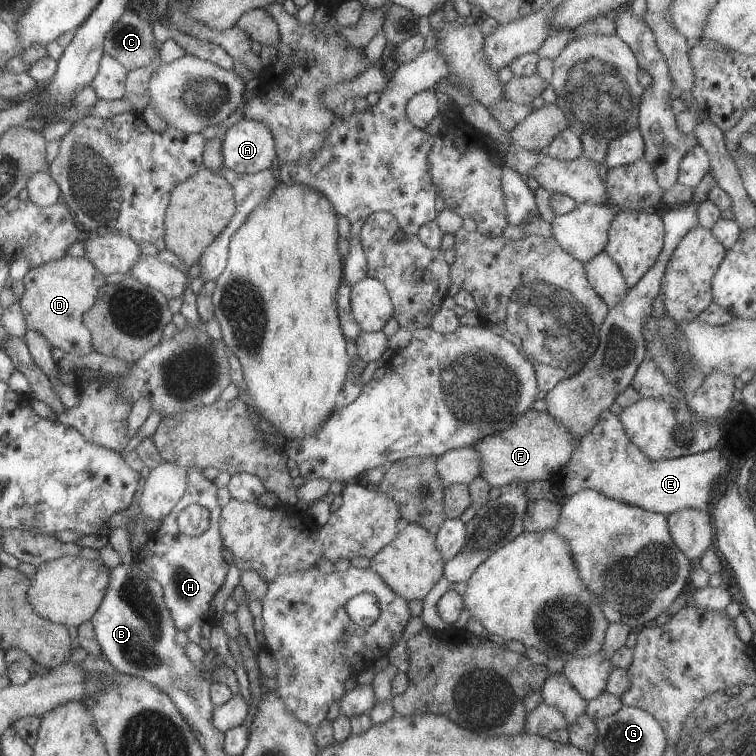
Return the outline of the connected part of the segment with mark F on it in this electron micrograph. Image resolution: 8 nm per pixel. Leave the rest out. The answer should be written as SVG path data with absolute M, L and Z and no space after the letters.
M527 410L519 414L507 428L501 429L489 438L483 438L472 448L481 454L481 472L479 476L489 487L505 487L515 482L528 484L534 481L550 480L556 472L569 462L579 440L567 432L551 414L546 411Z

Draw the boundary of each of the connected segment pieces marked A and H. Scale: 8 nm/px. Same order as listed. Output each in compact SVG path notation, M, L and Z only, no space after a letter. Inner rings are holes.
M239 120L221 140L223 165L239 174L276 168L275 140L263 122Z
M193 468L187 470L186 484L185 493L179 498L179 501L173 506L169 514L165 514L165 517L161 518L160 526L155 530L155 534L151 536L151 539L148 541L149 544L143 548L145 554L136 551L133 554L133 558L137 568L161 586L164 604L166 610L169 610L171 618L173 618L173 625L176 631L183 631L189 642L197 644L204 652L208 652L210 650L210 630L215 623L212 619L212 610L209 608L212 608L210 606L211 600L213 600L213 596L215 596L215 593L223 584L229 566L225 564L221 556L221 547L223 544L221 534L219 533L220 507L216 498L218 489L212 481L207 480L203 476L202 470L193 470ZM189 504L197 504L209 510L209 528L203 534L199 534L199 536L191 537L181 534L179 528L177 528L177 524L174 522L177 514Z

